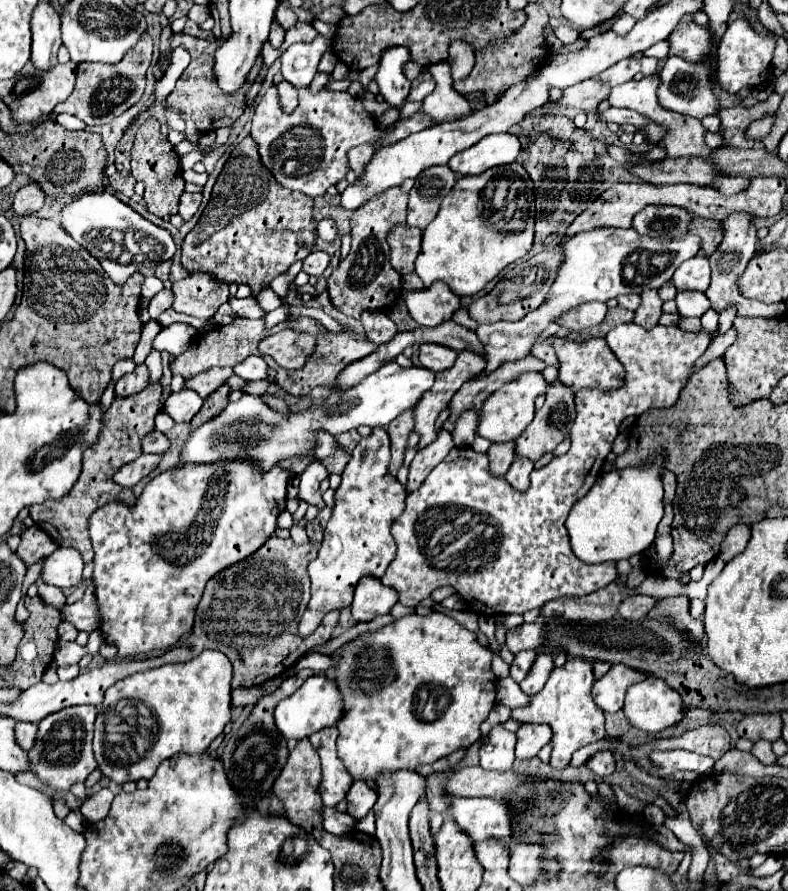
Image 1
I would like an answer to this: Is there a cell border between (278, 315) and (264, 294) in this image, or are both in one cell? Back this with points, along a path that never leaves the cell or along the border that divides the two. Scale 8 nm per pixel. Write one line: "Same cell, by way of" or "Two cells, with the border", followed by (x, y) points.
Two cells, with the border (266, 314), (279, 308), (284, 302)

